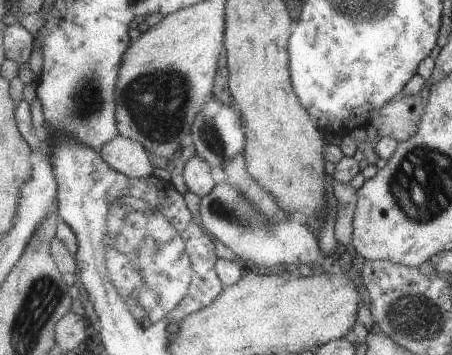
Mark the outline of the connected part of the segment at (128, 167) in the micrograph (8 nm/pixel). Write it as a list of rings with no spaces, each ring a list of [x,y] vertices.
[[[122,134],[108,142],[100,151],[102,158],[108,161],[110,166],[132,178],[144,178],[154,174],[154,157],[151,152],[138,140],[128,138]]]

